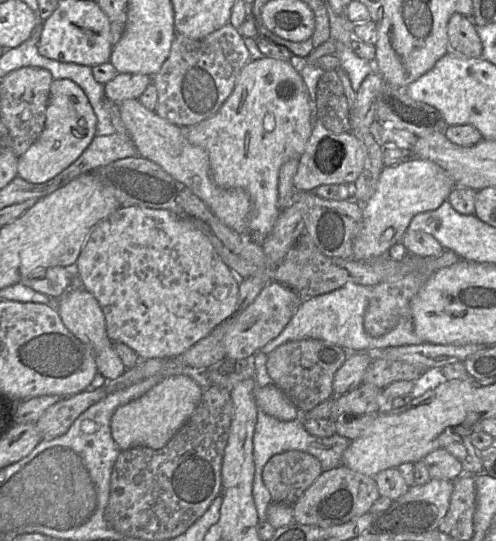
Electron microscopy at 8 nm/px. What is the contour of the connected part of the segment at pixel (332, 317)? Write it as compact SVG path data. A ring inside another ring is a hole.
M348 282L342 287L331 292L308 297L302 300L301 305L283 328L280 334L264 345L254 355L255 383L257 387L272 384L267 372L267 355L278 346L296 340L316 339L330 344L335 344L344 350L369 351L405 345L418 345L424 341L415 333L410 309L400 317L397 325L387 334L380 337L370 336L364 329L364 313L371 297L373 286L359 285Z

